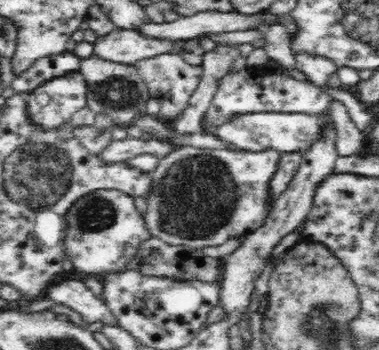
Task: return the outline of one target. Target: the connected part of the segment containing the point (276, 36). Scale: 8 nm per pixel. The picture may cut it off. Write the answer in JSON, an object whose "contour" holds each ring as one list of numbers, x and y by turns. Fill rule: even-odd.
{"contour":[[264,25,259,29,265,35,266,44,263,46,270,59,277,62,282,70,296,69,295,59,293,58,293,35,288,33,284,25]]}

